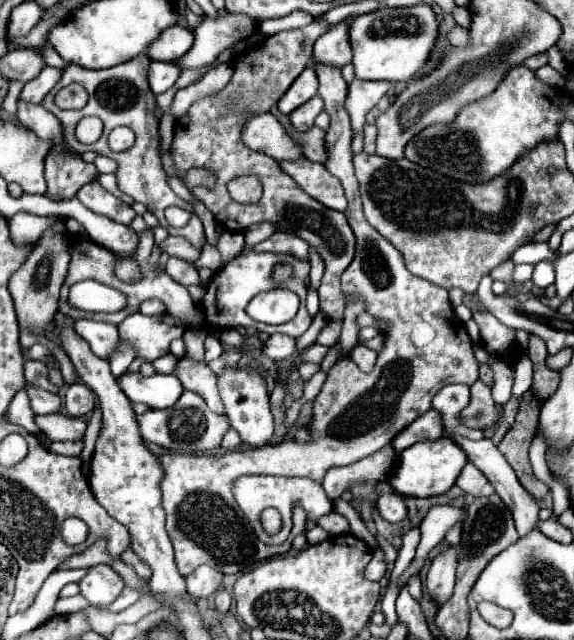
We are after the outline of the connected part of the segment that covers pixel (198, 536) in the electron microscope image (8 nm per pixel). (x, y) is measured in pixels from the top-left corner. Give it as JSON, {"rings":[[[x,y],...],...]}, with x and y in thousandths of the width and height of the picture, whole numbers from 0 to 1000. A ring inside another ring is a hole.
{"rings":[[[547,97],[544,106],[557,125],[554,147],[564,156],[564,172],[578,188],[568,206],[568,263],[596,284],[606,309],[599,334],[620,369],[620,397],[596,428],[596,456],[606,472],[613,463],[627,463],[638,488],[672,506],[666,519],[672,531],[645,581],[631,581],[610,559],[578,572],[561,613],[547,625],[547,659],[540,663],[547,688],[540,694],[519,694],[509,688],[502,694],[460,697],[460,703],[429,700],[380,709],[275,709],[275,722],[286,731],[279,766],[282,794],[289,800],[289,831],[303,850],[307,884],[317,900],[338,894],[348,881],[366,881],[387,897],[415,897],[453,875],[498,866],[512,838],[533,831],[533,803],[523,788],[516,788],[509,797],[512,822],[502,844],[488,853],[453,847],[432,809],[404,778],[401,756],[408,747],[425,741],[498,747],[537,744],[559,755],[571,731],[617,725],[679,694],[679,684],[686,684],[700,666],[711,666],[721,653],[749,641],[753,622],[767,606],[780,600],[819,603],[833,594],[833,563],[822,553],[822,531],[780,475],[780,456],[714,428],[704,416],[700,397],[693,397],[693,391],[669,375],[631,334],[624,281],[613,259],[613,197],[610,181],[596,172],[603,153],[596,109],[561,97]]]}

